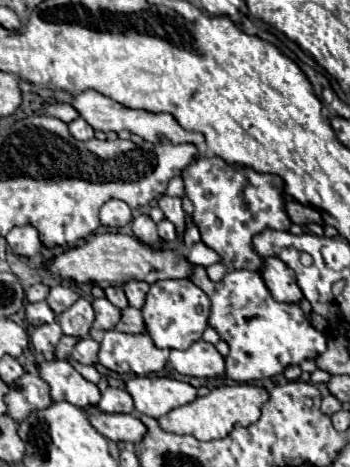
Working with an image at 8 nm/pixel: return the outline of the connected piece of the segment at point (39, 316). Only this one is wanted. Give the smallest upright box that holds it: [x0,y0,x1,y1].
[25,301,55,327]

